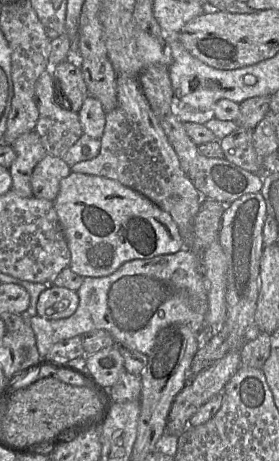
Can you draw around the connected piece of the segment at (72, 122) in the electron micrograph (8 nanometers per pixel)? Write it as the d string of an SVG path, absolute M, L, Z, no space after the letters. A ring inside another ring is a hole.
M50 69L45 70L36 81L34 95L39 115L34 131L38 134L47 154L62 158L84 131L78 113L59 105L61 101L54 82L57 80L53 78Z

